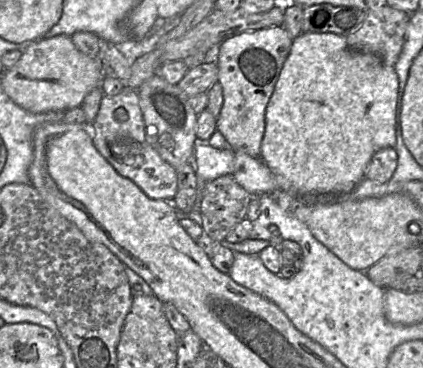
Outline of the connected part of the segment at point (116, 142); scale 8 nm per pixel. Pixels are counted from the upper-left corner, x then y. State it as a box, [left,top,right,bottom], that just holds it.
[89,86,177,201]

